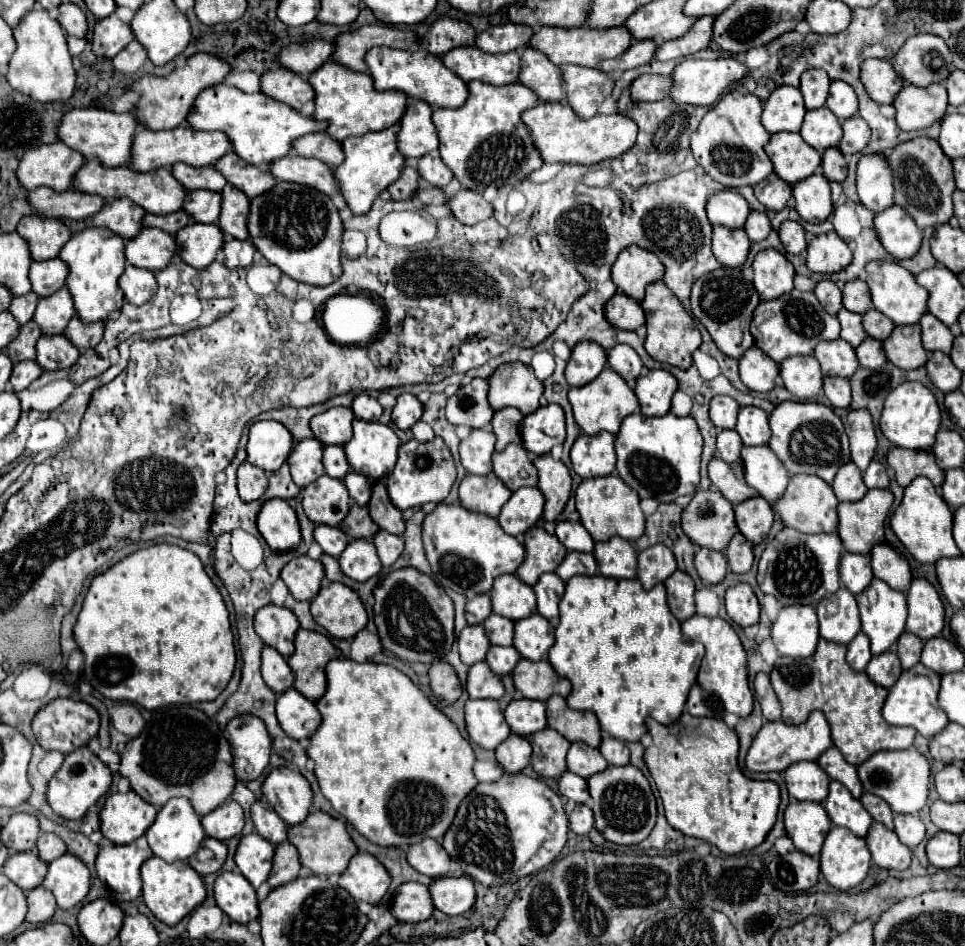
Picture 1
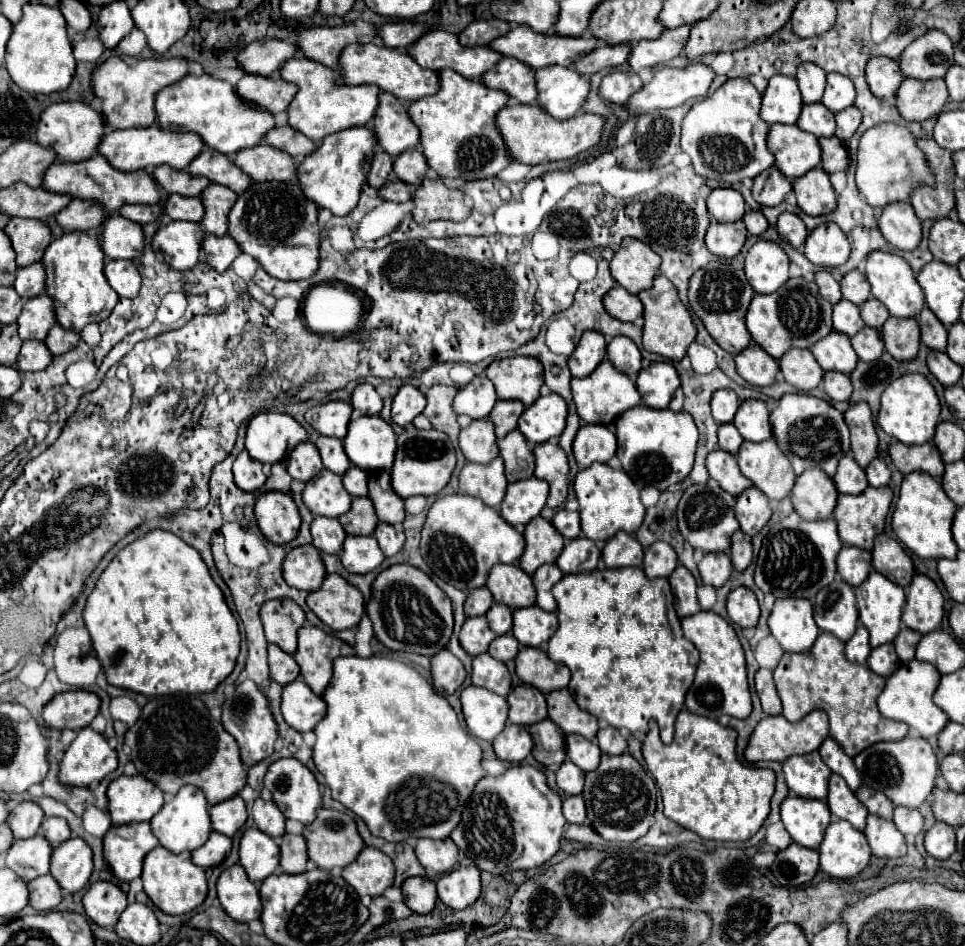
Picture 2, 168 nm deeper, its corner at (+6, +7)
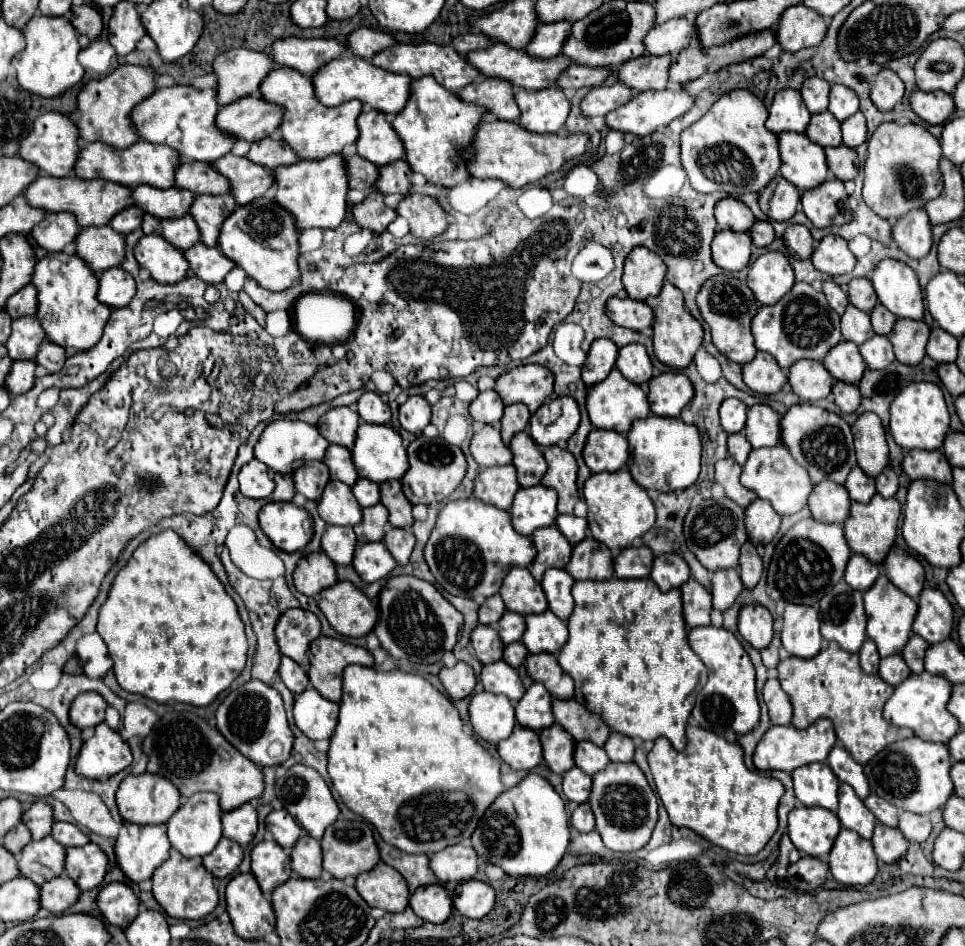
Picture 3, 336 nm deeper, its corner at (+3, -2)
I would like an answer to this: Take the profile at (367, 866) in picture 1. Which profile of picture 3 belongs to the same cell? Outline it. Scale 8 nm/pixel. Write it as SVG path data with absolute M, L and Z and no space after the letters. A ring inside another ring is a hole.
M386 863L356 877L356 891L370 907L382 907L390 913L400 913L408 905L408 885L404 877Z

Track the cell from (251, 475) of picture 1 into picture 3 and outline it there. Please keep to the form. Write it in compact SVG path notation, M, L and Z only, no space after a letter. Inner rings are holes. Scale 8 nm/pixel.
M252 459L240 469L238 481L240 481L240 493L250 499L266 499L274 491L272 473L258 459Z

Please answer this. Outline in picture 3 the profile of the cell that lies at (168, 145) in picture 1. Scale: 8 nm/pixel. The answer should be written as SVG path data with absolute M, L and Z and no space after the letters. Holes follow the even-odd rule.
M138 141L128 149L114 149L104 143L90 143L80 151L80 157L76 161L76 175L84 179L102 177L106 181L114 181L126 187L138 187L138 185L154 185L158 189L170 189L172 187L172 169L180 165L180 157L176 157L174 149L168 149L166 145L152 145L148 141Z

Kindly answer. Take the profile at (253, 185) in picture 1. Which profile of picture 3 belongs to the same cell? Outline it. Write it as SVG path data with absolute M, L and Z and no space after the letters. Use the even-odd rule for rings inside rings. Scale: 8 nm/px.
M184 161L176 169L176 187L196 195L224 195L228 193L228 179L208 163Z

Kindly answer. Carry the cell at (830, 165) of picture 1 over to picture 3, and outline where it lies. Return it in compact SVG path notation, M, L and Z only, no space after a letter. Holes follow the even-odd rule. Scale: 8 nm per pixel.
M846 145L826 147L826 159L828 159L828 169L834 173L836 179L848 181L858 175L858 155L854 149Z

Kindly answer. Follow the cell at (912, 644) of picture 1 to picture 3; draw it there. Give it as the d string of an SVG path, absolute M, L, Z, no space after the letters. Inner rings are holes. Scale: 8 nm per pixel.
M912 635L902 651L902 657L906 661L906 665L910 667L912 673L922 673L924 671L924 651L926 651L928 643L918 637L918 635Z

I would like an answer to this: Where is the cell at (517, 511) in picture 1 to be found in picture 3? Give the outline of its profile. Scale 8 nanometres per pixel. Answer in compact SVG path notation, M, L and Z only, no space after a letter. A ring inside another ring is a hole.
M544 485L520 489L510 507L512 525L520 535L530 537L534 529L548 527L556 519L556 491Z

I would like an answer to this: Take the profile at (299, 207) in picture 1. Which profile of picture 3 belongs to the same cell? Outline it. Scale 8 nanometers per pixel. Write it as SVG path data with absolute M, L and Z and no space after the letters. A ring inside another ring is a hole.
M256 199L248 205L238 207L222 225L218 245L222 247L222 253L236 261L246 275L256 279L264 289L270 291L284 291L290 289L296 281L300 281L300 231L296 229L294 217L280 205L276 205L274 199Z

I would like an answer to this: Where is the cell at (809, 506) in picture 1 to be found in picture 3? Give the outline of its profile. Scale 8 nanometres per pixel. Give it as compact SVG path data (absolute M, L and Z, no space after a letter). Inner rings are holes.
M822 481L814 485L808 497L808 507L812 519L820 523L844 525L850 513L850 495L844 485L838 485L834 481Z

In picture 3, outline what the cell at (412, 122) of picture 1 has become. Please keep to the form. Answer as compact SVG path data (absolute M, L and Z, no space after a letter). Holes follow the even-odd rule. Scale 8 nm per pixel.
M364 107L362 115L358 117L358 127L360 137L356 145L360 157L372 161L378 167L404 157L404 143L400 137L396 137L396 131L384 113L376 113L376 109Z

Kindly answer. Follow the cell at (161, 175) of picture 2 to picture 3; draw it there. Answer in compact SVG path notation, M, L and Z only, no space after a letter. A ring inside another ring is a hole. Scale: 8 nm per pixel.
M140 185L132 191L132 197L142 211L152 213L158 219L168 219L168 217L186 215L196 195L176 187L156 189L152 185Z

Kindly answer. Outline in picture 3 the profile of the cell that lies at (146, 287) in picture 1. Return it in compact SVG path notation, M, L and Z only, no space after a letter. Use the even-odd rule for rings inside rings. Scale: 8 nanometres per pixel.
M112 267L100 275L100 287L98 287L98 299L112 309L128 305L136 293L136 283L128 271L122 267Z

